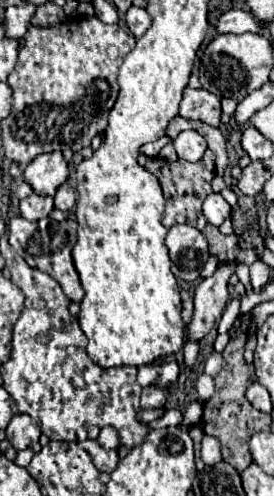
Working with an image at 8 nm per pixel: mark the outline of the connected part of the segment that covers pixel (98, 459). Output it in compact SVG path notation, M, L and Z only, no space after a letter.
M93 439L79 441L79 445L81 445L81 447L85 447L85 451L89 451L91 459L93 459L93 463L95 463L95 467L97 467L99 471L111 473L111 471L117 467L117 463L119 463L117 449L107 451L107 449L103 449L103 447L101 447L97 441L93 441Z

